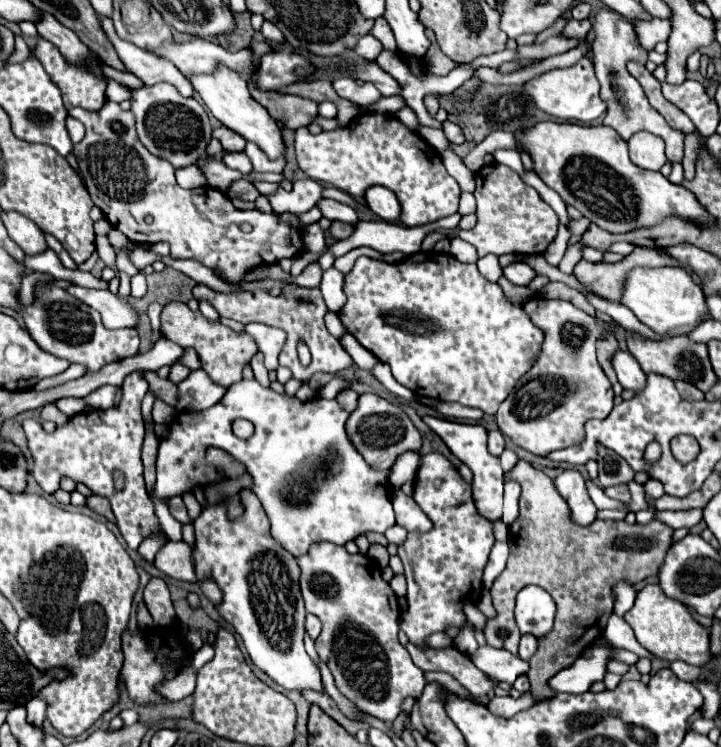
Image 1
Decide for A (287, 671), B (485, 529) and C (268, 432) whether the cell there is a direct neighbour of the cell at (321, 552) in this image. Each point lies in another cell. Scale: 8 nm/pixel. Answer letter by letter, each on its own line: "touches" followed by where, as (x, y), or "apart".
A: touches (299, 586)
B: touches (399, 620)
C: touches (318, 542)

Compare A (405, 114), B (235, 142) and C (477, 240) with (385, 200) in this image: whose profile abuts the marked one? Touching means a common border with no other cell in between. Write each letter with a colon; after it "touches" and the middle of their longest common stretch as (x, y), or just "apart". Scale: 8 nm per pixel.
A: apart
B: apart
C: apart

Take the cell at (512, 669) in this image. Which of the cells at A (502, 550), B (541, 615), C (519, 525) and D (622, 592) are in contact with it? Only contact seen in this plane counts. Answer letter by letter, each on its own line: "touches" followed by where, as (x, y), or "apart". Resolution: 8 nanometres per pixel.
A: apart
B: apart
C: touches (503, 648)
D: apart

